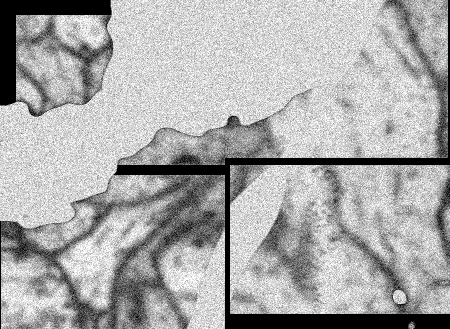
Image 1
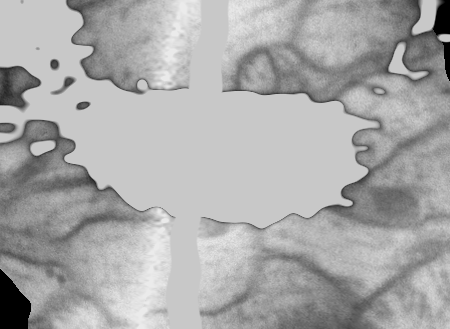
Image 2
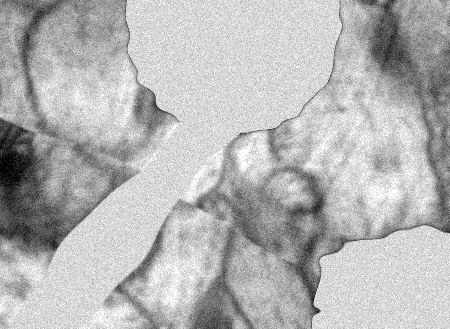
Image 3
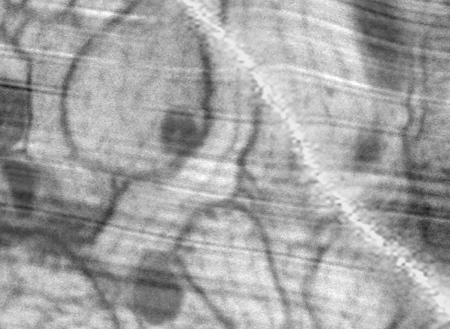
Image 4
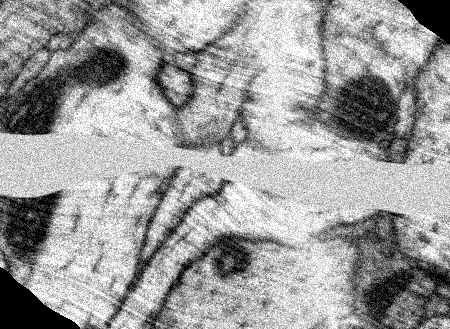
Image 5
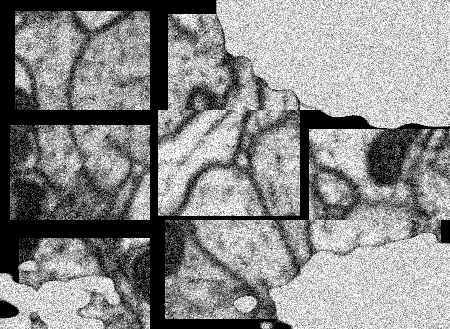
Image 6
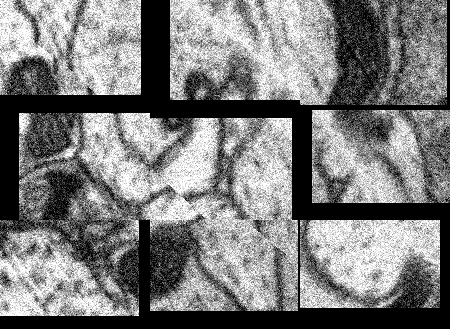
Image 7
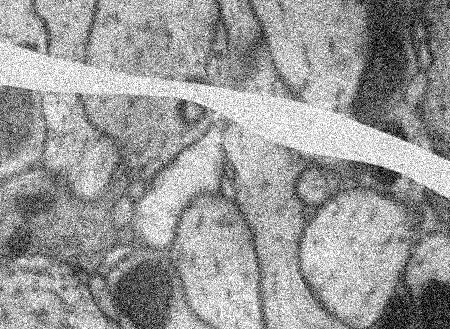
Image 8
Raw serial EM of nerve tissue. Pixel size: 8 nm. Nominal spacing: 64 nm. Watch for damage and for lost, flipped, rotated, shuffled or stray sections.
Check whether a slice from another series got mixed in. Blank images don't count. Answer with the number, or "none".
none

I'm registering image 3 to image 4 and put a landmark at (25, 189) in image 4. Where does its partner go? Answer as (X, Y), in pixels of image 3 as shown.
(13, 181)

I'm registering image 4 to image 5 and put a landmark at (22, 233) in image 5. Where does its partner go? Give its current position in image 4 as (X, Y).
(374, 8)

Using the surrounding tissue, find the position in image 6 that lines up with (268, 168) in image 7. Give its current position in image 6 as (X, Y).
(285, 144)

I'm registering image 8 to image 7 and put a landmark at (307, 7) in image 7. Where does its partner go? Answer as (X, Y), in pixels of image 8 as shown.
(333, 0)

